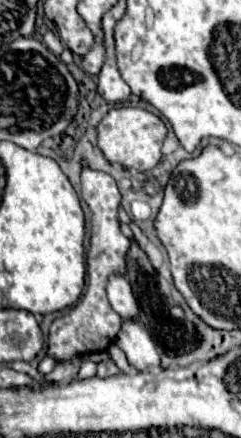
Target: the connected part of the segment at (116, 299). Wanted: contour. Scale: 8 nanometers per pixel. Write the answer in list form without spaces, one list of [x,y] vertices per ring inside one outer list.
[[[110,276],[106,284],[106,294],[110,300],[110,306],[126,320],[126,318],[138,318],[138,304],[132,294],[132,288],[124,276]]]

